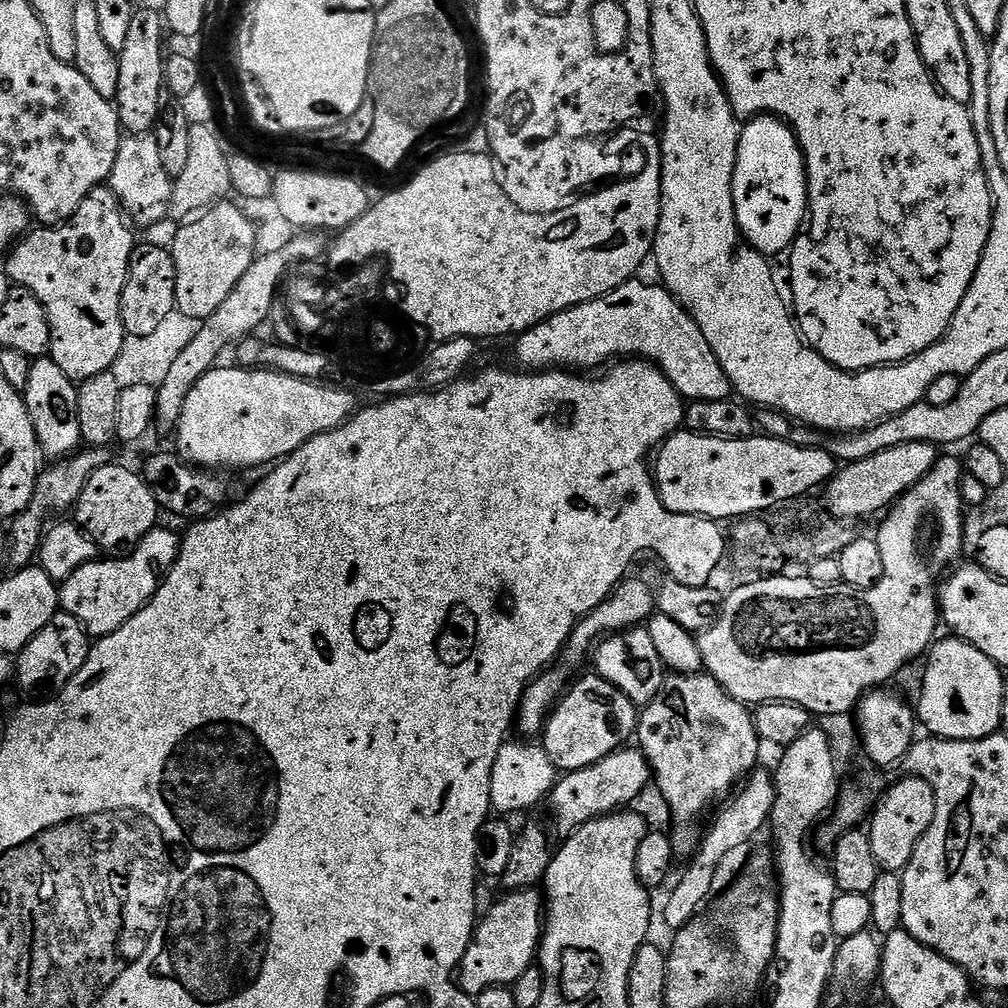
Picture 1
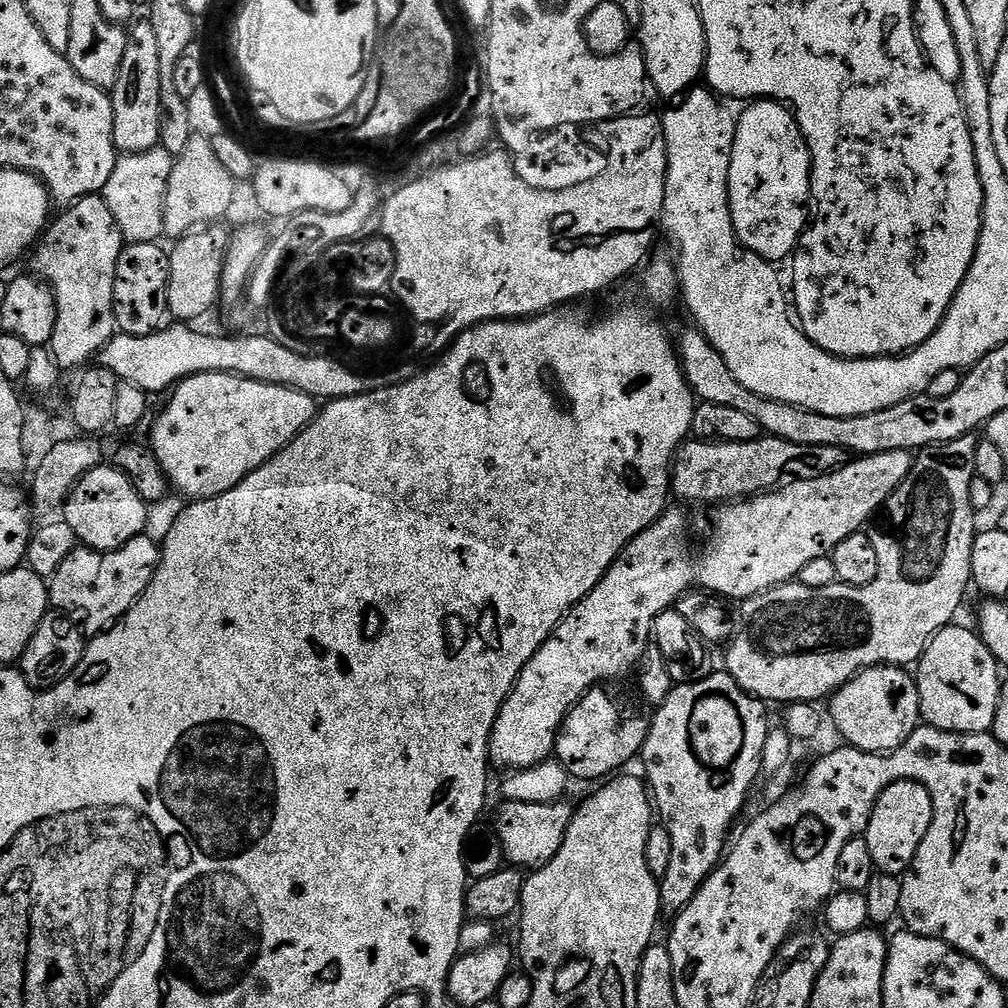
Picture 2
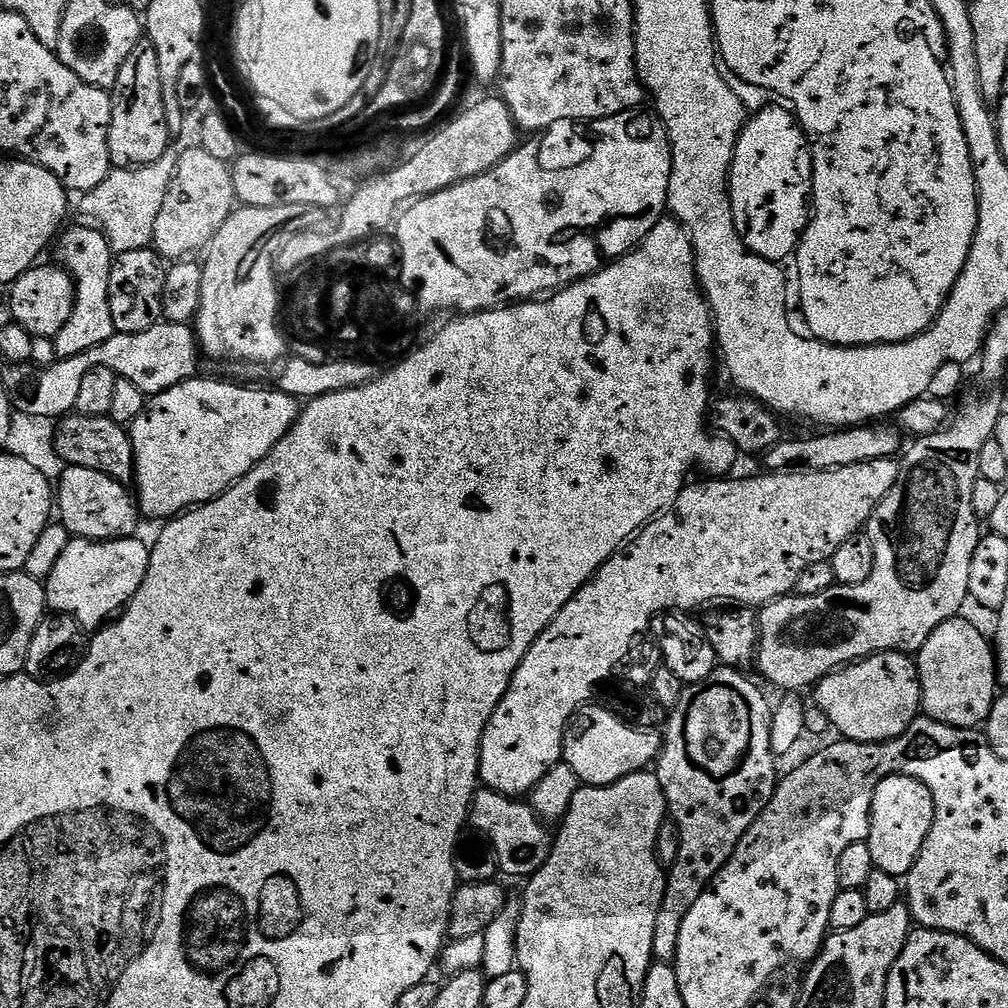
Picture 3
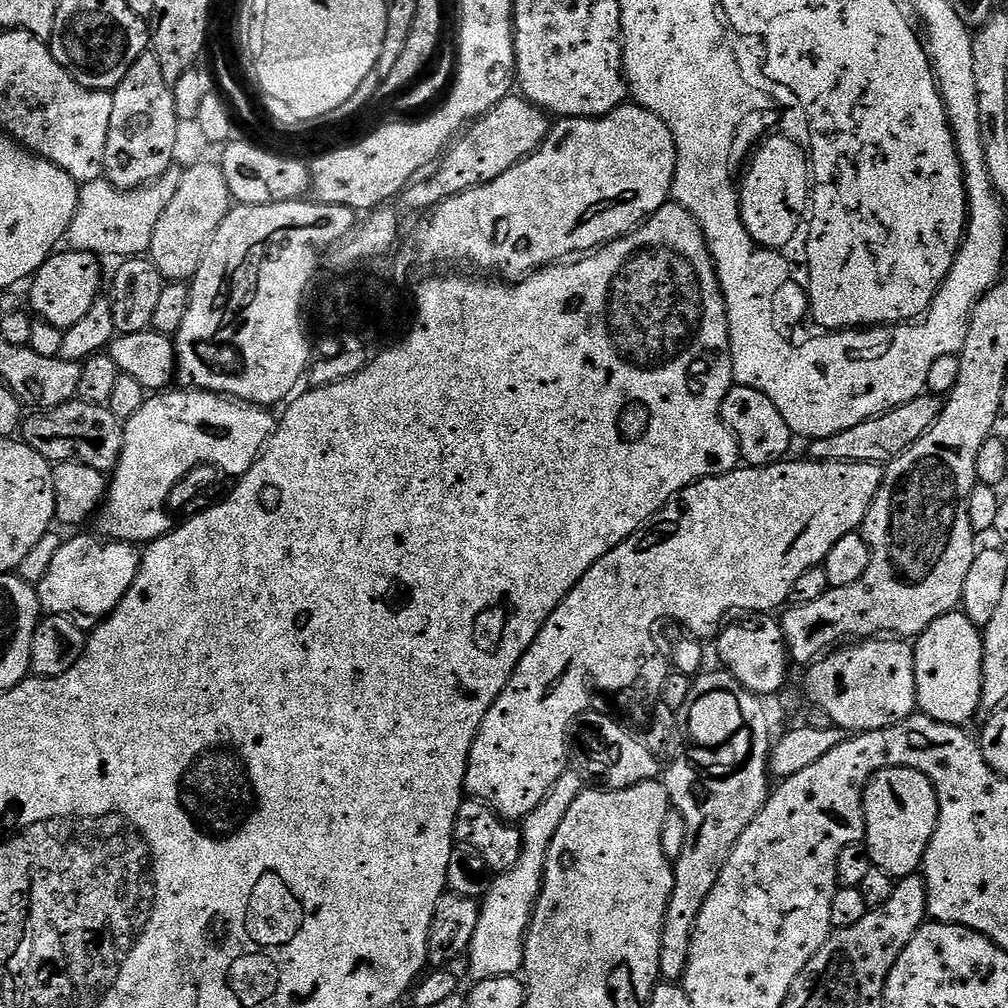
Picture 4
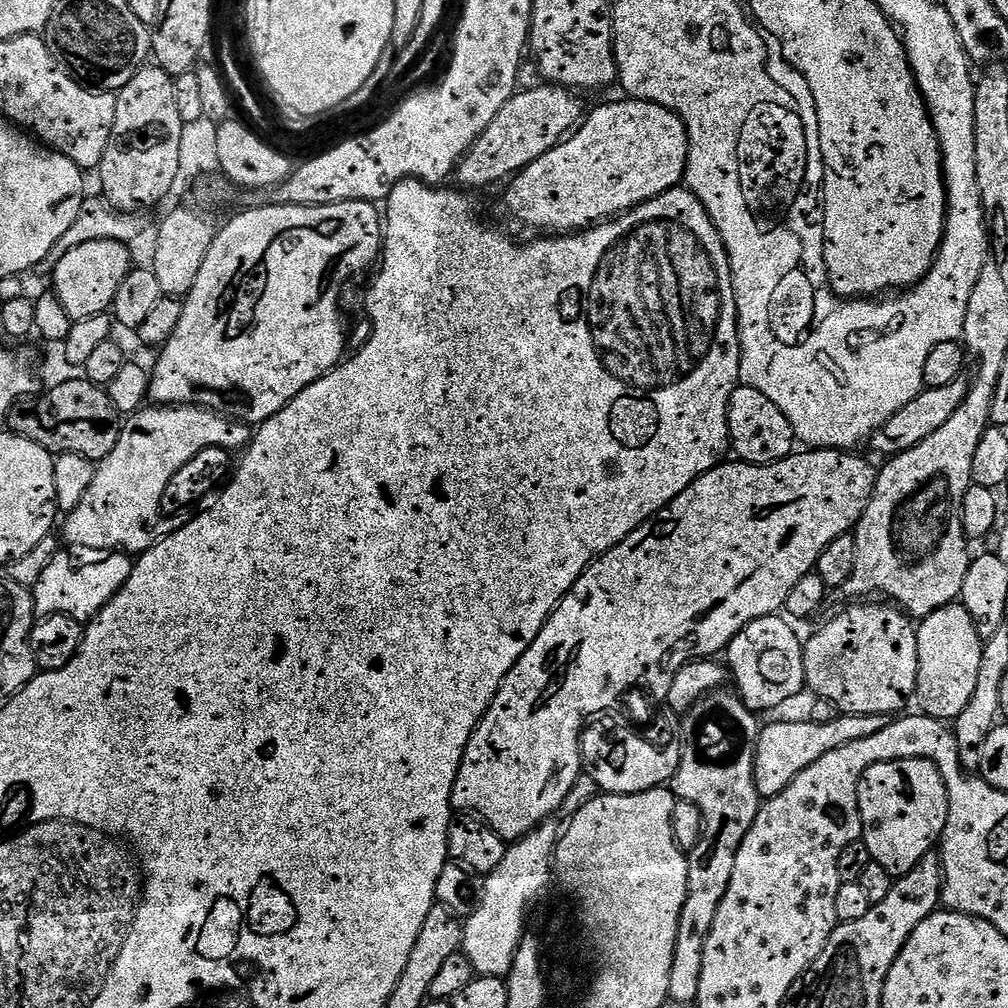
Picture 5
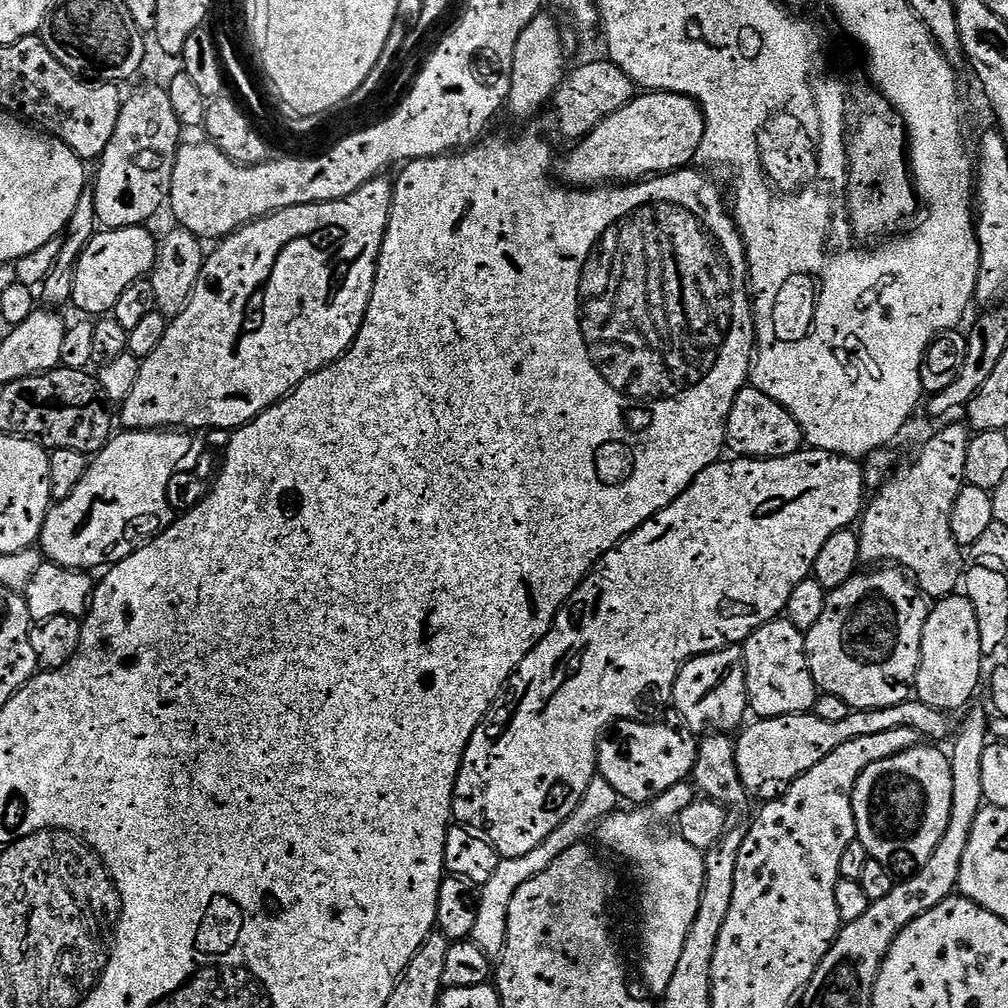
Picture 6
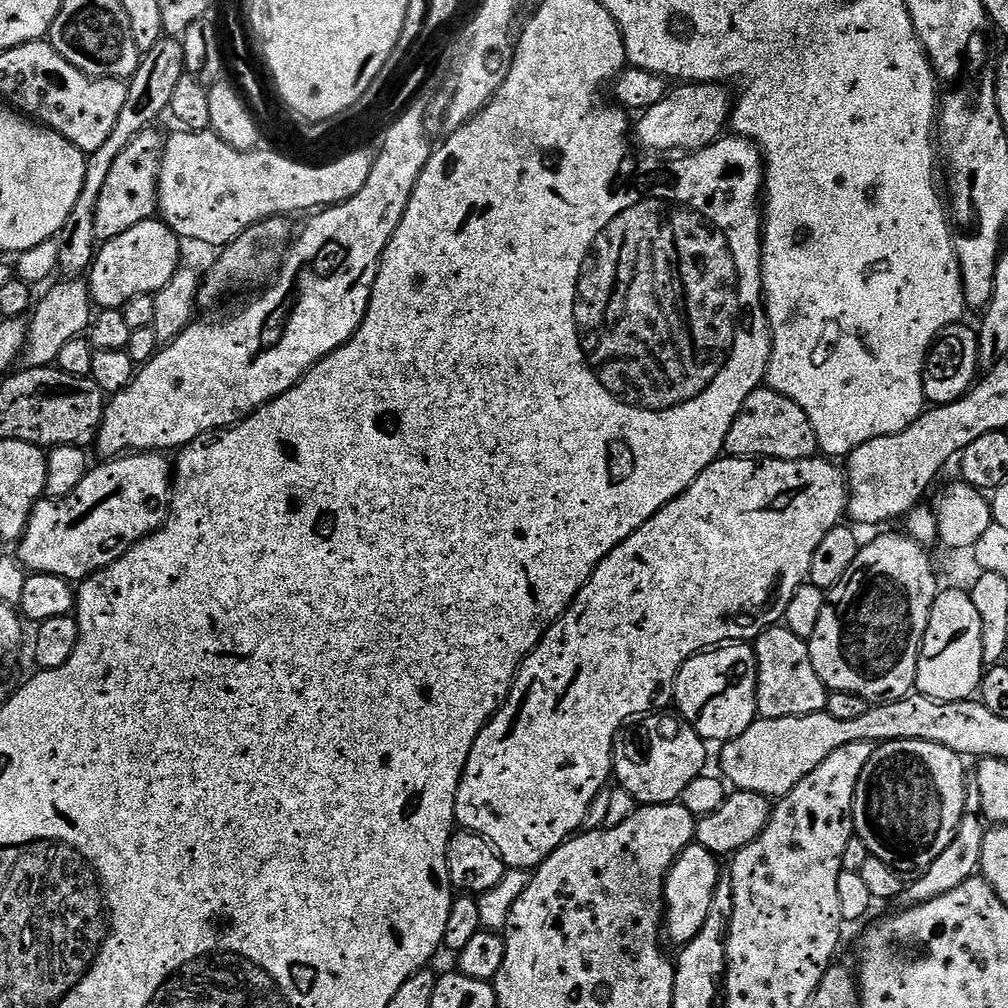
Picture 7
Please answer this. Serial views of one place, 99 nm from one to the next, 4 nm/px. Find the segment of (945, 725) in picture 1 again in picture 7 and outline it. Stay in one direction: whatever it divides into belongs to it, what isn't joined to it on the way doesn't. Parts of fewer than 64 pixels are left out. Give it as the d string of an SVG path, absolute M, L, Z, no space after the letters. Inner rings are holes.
M945 587L937 591L936 601L930 610L926 626L924 644L920 648L915 691L921 696L942 702L971 700L980 691L980 682L984 678L985 671L986 665L982 654L982 618L978 615L978 609L974 606L971 595L962 588Z

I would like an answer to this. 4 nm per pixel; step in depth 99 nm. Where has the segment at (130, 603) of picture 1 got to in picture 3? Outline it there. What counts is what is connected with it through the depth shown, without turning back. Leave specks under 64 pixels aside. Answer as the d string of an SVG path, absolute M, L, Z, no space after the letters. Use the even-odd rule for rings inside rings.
M140 538L122 540L69 539L66 550L58 558L54 570L50 570L44 584L47 607L53 613L74 618L85 630L99 629L105 622L111 621L123 609L124 605L130 602L130 598L134 598L134 594L138 594L138 586L142 586L142 578L146 578L149 551L149 545L147 543L144 545Z

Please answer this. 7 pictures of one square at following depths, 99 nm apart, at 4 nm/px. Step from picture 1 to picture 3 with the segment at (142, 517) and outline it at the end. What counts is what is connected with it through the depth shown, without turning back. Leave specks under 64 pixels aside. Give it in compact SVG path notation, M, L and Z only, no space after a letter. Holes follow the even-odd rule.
M82 466L63 469L54 488L54 508L69 537L81 540L122 540L137 535L138 504L133 493L114 478Z

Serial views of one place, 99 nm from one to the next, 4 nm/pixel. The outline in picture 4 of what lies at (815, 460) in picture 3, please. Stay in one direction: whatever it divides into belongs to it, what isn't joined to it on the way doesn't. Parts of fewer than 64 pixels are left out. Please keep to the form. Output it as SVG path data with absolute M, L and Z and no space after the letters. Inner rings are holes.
M931 394L915 396L910 402L892 408L881 416L875 416L866 422L858 422L858 426L850 426L850 430L830 434L830 438L811 441L807 445L807 455L813 460L822 462L887 466L898 459L911 444L918 442L922 434L932 429L934 422L940 419L941 407L941 401Z

